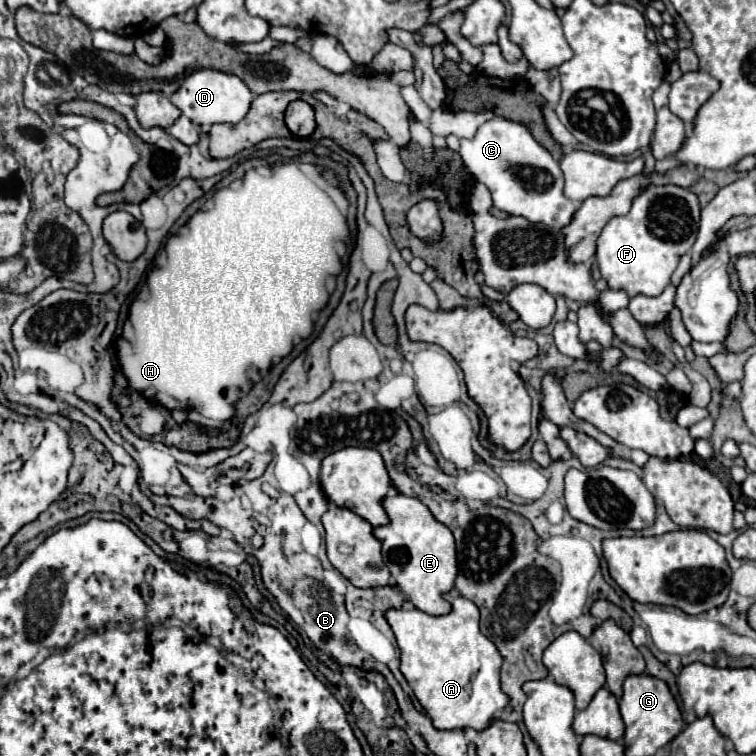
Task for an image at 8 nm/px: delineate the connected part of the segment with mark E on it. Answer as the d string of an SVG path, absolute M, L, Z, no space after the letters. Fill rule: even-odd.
M393 486L383 500L383 508L389 516L389 524L373 528L373 536L381 542L383 562L391 572L393 584L415 608L437 616L447 614L451 610L451 604L443 600L443 594L453 588L457 576L455 540L451 530L437 522L421 500L398 494Z

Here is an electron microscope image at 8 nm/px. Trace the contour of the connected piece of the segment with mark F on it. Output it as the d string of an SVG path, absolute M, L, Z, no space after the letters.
M649 184L633 198L631 210L625 216L615 216L603 226L603 232L599 234L599 240L597 240L597 254L595 254L599 272L609 288L613 288L613 290L625 288L629 298L633 298L637 294L655 298L665 290L665 286L669 286L671 274L675 272L679 258L685 252L689 252L695 242L697 230L699 230L697 194L693 194L689 188L681 188L675 184L663 184L663 186Z

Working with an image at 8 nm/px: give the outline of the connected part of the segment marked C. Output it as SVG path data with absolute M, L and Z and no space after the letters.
M493 116L479 126L473 138L461 140L459 154L473 178L489 188L499 210L553 228L563 228L571 222L577 204L563 196L563 172L557 160L535 142L523 124Z

